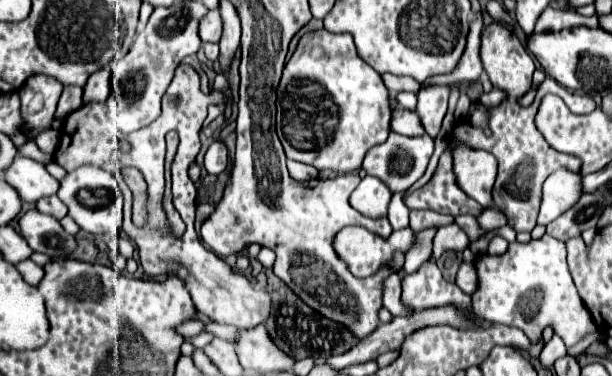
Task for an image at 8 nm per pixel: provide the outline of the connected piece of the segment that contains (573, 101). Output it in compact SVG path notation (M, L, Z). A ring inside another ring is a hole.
M546 78L540 84L534 102L528 108L518 108L518 102L514 102L514 100L506 100L500 106L492 108L490 134L488 136L480 128L474 128L470 122L454 124L454 130L452 130L452 136L450 136L452 142L466 142L472 148L482 148L482 150L496 156L496 160L498 160L498 178L496 178L494 208L500 210L508 218L508 226L514 228L516 232L524 232L524 212L538 212L538 202L542 198L544 180L560 166L580 168L580 158L578 156L562 154L562 152L554 150L552 146L548 146L544 136L534 126L534 114L538 110L540 100L544 98L544 94L558 94L560 98L564 98L564 102L568 104L568 108L574 114L590 114L596 108L596 102L592 98L572 94L564 86L556 84L552 78Z

